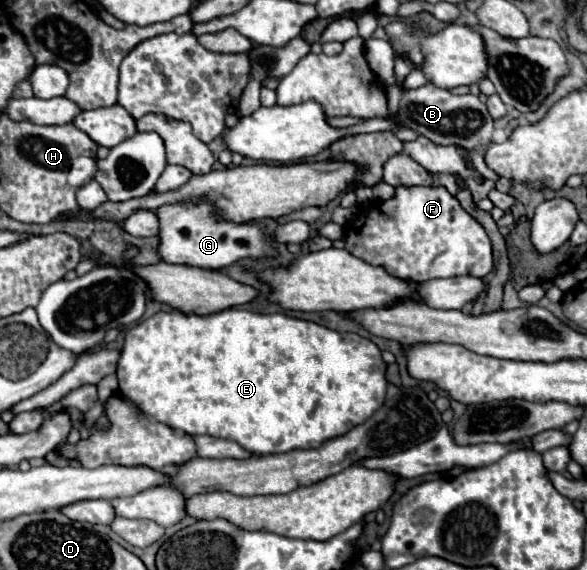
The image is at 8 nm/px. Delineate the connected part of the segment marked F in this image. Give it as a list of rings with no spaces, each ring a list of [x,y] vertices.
[[[397,188],[395,196],[387,202],[373,202],[369,208],[363,206],[347,226],[345,226],[345,250],[353,256],[369,262],[385,266],[393,276],[409,278],[415,282],[427,282],[433,278],[453,278],[453,276],[477,276],[483,278],[493,270],[491,242],[485,234],[483,226],[475,222],[445,188]]]

